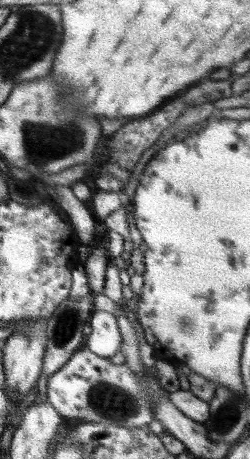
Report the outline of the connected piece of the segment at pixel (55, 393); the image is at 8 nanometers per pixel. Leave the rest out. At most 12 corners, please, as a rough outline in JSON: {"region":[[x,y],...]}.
{"region":[[84,345],[47,380],[66,419],[147,429],[149,390]]}

